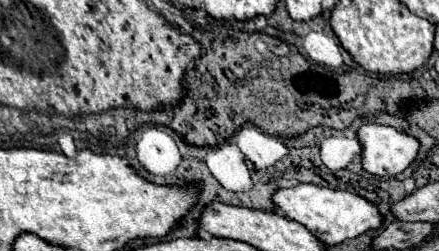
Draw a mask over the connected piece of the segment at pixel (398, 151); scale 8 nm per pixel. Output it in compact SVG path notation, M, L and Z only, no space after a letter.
M363 124L357 138L363 144L363 168L375 176L401 174L417 160L421 148L415 136L383 124Z

